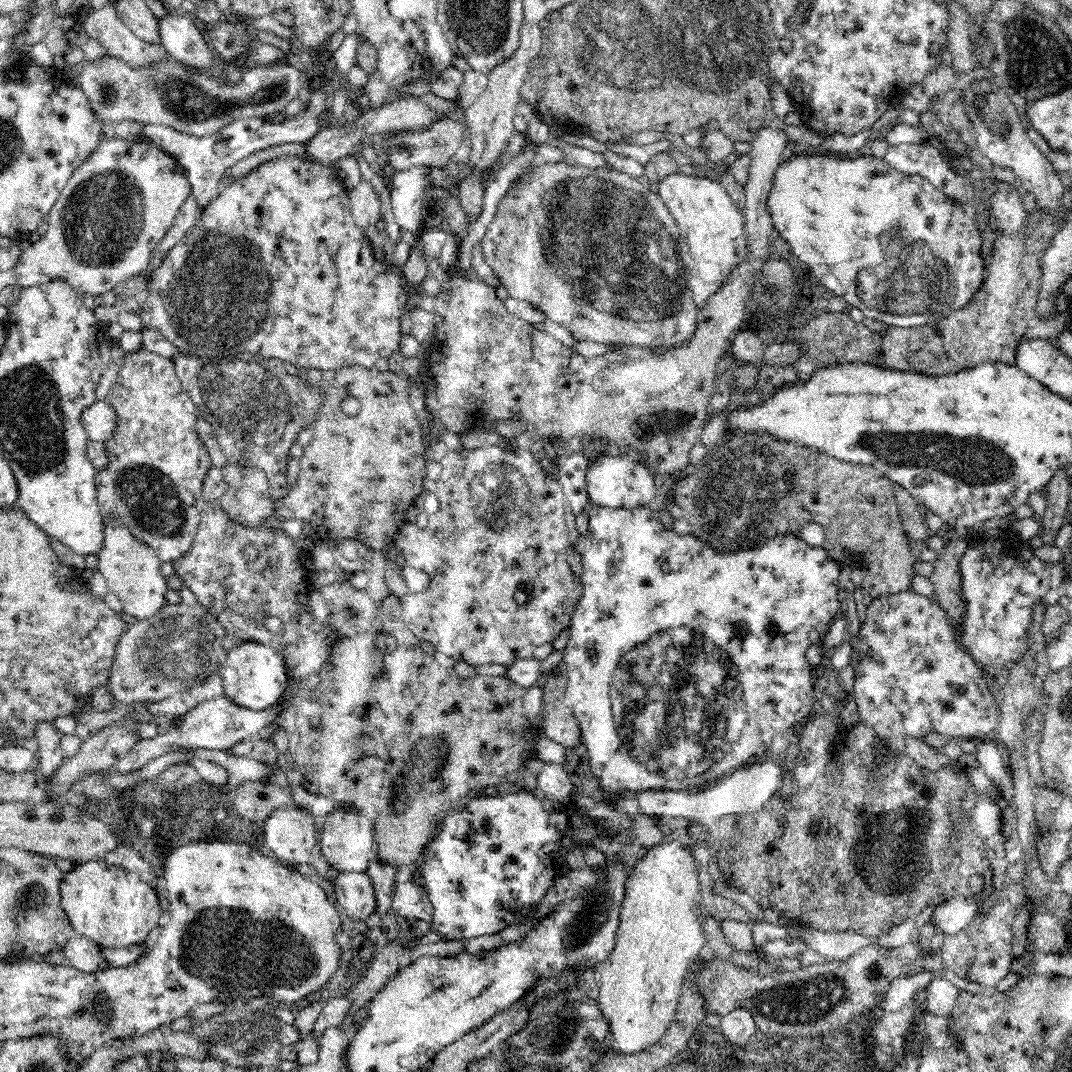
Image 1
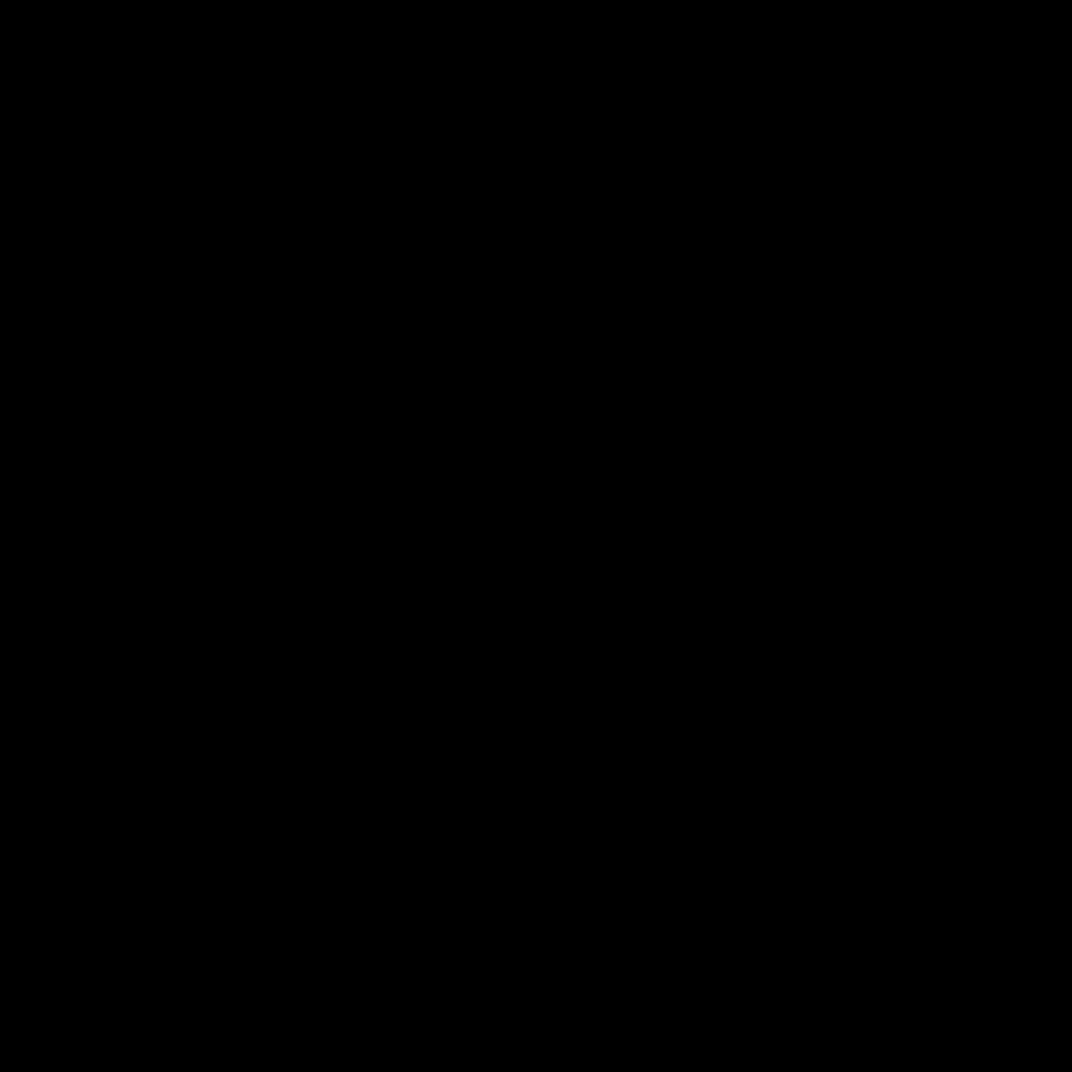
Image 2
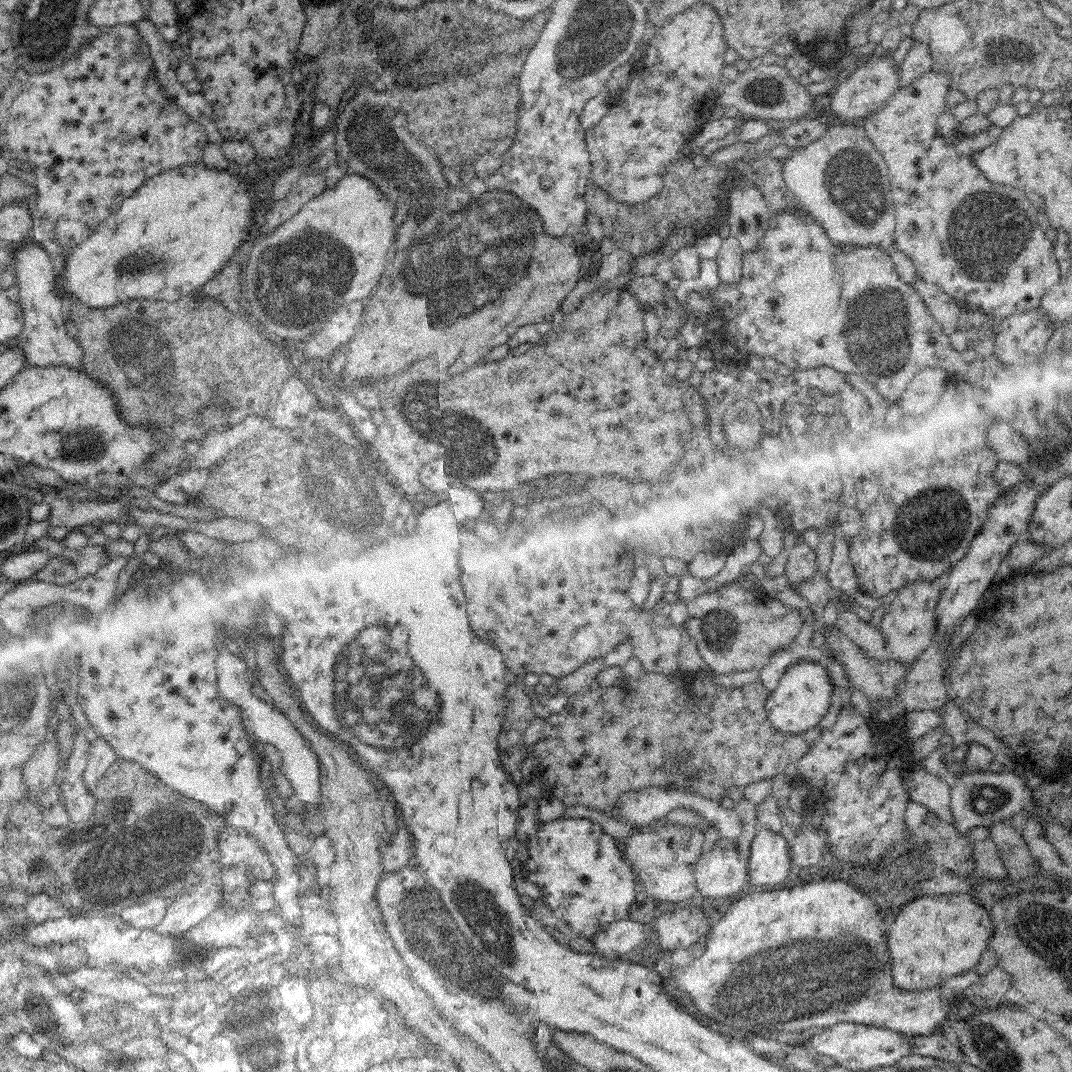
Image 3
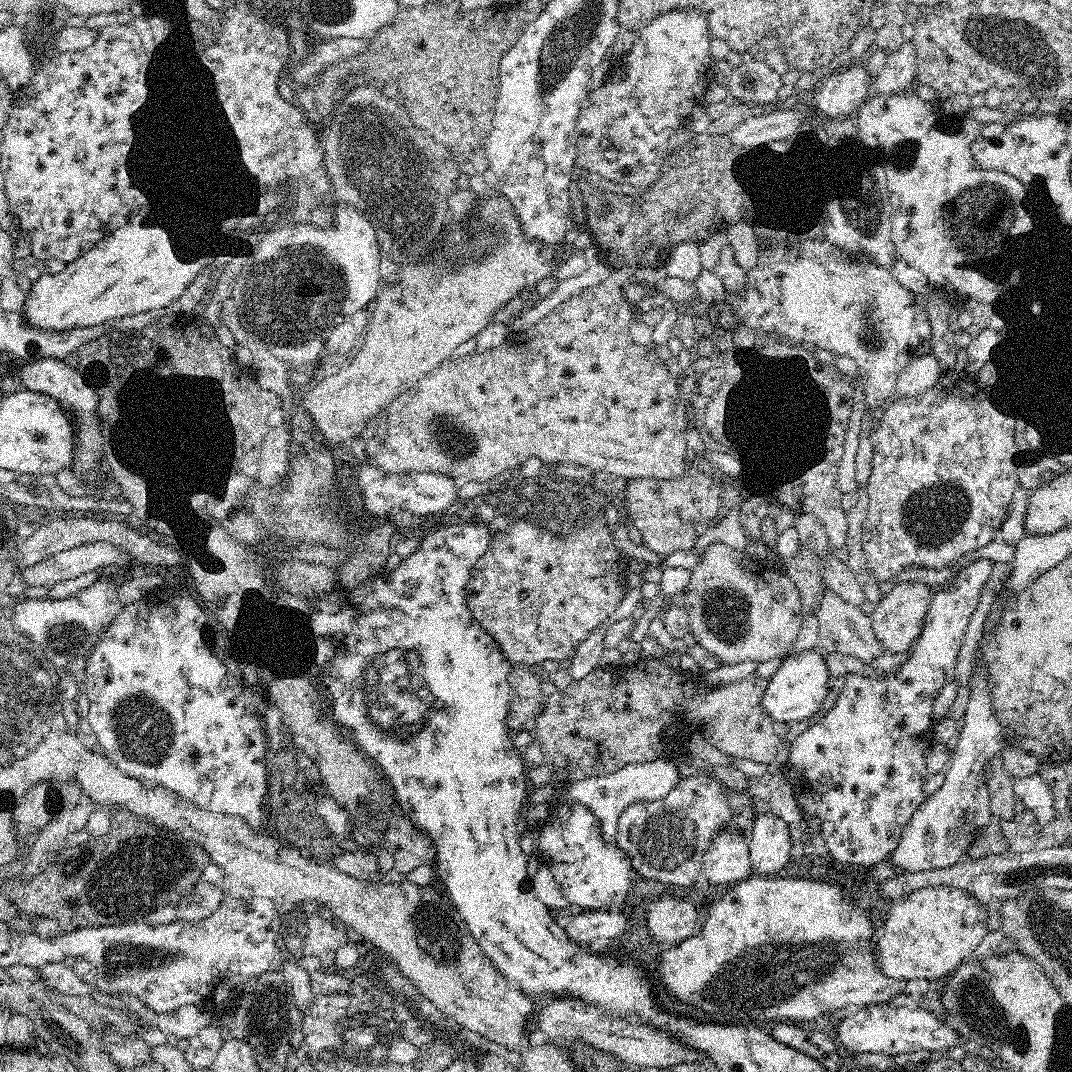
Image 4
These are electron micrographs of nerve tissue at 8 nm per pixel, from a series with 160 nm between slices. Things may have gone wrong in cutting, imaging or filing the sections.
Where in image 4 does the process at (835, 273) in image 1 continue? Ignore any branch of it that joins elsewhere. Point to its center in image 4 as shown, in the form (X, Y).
(144, 267)

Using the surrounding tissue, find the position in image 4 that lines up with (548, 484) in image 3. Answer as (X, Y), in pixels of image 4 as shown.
(537, 471)

